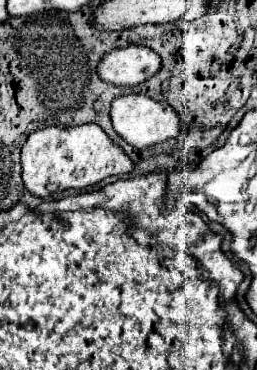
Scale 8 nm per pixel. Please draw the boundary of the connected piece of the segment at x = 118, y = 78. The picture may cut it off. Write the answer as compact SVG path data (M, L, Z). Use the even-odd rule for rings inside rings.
M130 45L108 51L96 69L100 79L118 87L132 87L158 73L158 67L160 57L154 51L142 45Z

